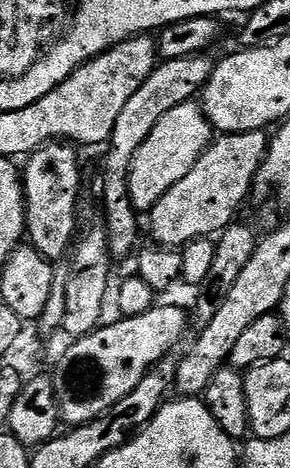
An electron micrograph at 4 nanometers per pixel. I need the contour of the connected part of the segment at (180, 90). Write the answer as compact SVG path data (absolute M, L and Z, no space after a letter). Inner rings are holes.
M198 55L160 62L140 89L129 97L128 104L121 109L120 116L117 117L113 133L107 142L108 151L103 165L103 224L109 249L116 260L128 258L136 250L135 242L139 239L139 215L128 192L128 177L133 157L165 113L169 113L170 109L179 104L190 102L202 90L215 64L213 59L205 58L207 57Z

